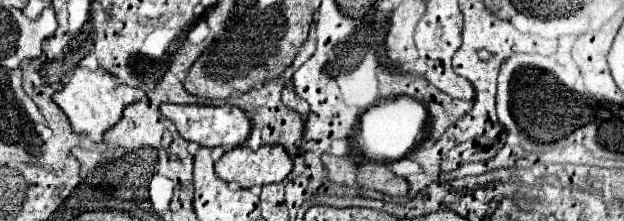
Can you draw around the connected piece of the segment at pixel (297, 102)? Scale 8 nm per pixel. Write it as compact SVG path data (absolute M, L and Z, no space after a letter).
M285 80L285 84L283 84L283 92L281 92L281 94L283 94L281 100L283 100L285 106L289 106L291 110L299 110L299 114L301 114L303 118L307 118L309 106L307 106L307 102L293 90L293 82L291 82L291 80Z

